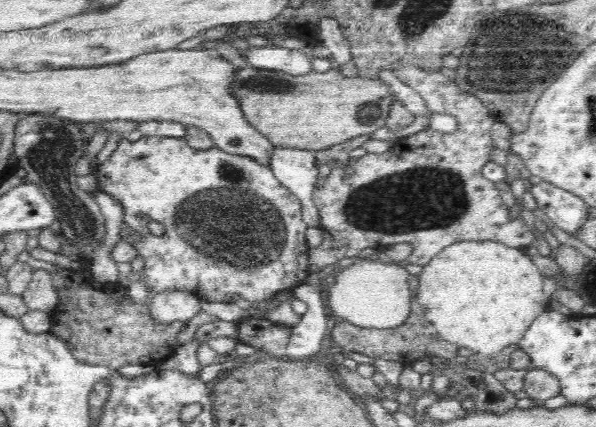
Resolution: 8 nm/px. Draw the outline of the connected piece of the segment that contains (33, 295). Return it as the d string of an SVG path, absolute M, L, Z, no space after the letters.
M34 269L32 281L22 294L23 303L28 310L50 313L57 308L59 299L53 288L52 275L41 269Z

